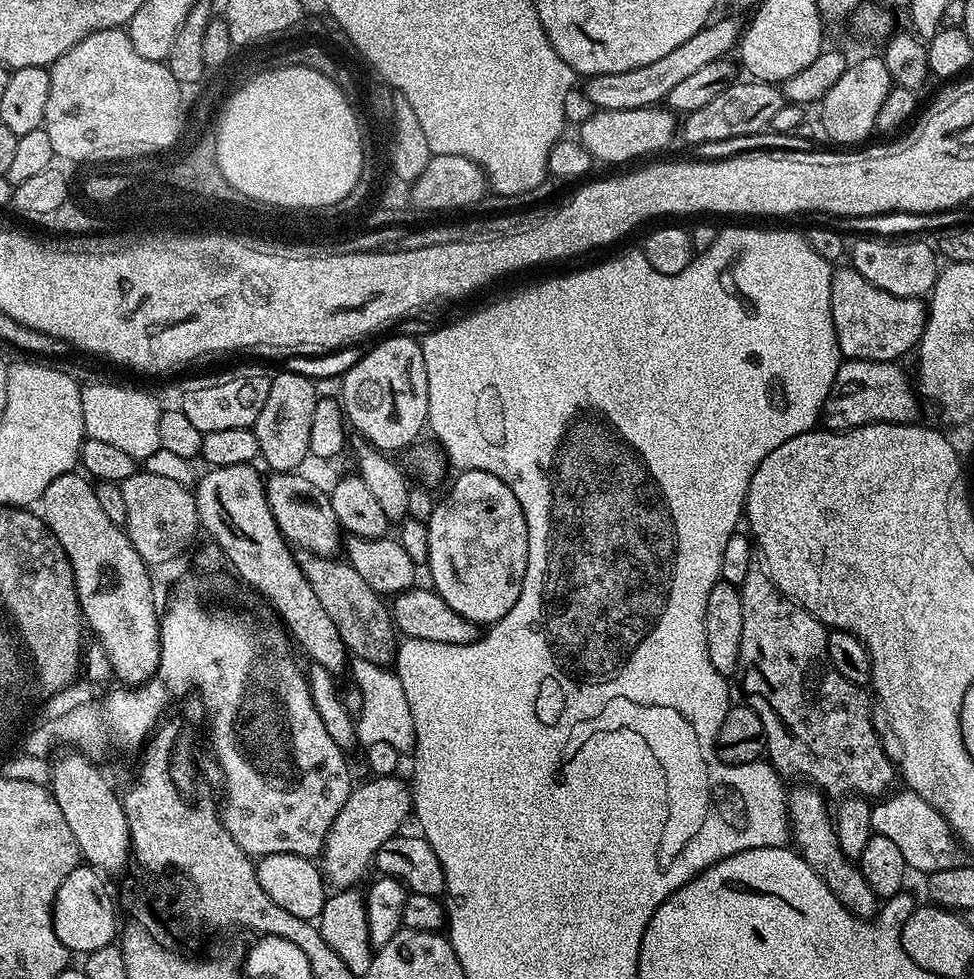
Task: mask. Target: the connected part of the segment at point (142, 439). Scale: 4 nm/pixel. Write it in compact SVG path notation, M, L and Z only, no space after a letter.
M84 384L80 389L82 394L82 418L84 419L85 433L98 442L107 442L117 450L130 454L138 462L151 458L155 452L161 451L158 438L158 422L160 421L160 408L155 402L151 391L143 392L140 388L123 388L120 384Z

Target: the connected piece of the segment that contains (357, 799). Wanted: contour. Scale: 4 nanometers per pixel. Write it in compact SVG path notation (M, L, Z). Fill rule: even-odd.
M399 775L378 776L368 778L365 784L357 783L346 798L342 810L338 810L338 814L328 831L328 836L324 839L324 850L322 853L322 861L324 860L324 864L322 863L322 875L333 889L343 890L359 885L359 880L367 874L368 868L370 872L370 869L373 867L376 851L380 849L382 842L386 842L391 836L397 835L401 831L400 823L407 816L409 819L410 813L414 808L412 789L405 781L403 784L400 779Z

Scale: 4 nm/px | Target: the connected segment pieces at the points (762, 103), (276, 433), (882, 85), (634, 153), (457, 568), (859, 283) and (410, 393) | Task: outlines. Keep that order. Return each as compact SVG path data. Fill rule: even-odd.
M751 78L742 80L734 82L726 90L722 90L722 94L718 94L718 98L714 98L710 102L706 102L706 106L702 106L702 110L694 110L683 117L682 136L684 132L686 143L716 144L719 140L736 140L739 136L752 136L759 128L767 129L771 125L774 114L778 114L778 110L782 110L782 106L786 103L783 91L777 85L766 84L763 80Z
M281 370L275 373L270 382L270 394L266 394L266 402L262 406L262 414L258 414L254 431L258 438L259 459L269 464L272 472L295 472L303 469L304 459L310 456L310 425L314 414L314 406L318 399L317 381L310 376L297 372Z
M879 55L864 56L857 64L856 61L849 63L842 78L838 78L838 82L830 86L824 99L819 101L819 127L836 143L833 144L836 146L856 146L867 141L869 139L867 136L876 132L878 109L882 106L882 102L886 102L886 94L890 94L893 87L890 70L886 70L884 61Z
M653 106L651 108L639 108L638 110L603 110L593 111L586 123L579 125L578 141L589 152L591 159L604 164L624 164L627 160L636 160L639 156L648 156L651 152L660 152L672 140L672 135L677 135L678 120L667 107Z
M482 470L461 471L452 489L437 503L428 526L428 562L426 571L432 575L431 587L454 610L477 626L491 626L518 602L522 578L528 561L528 531L522 506L514 498L514 490L494 474Z
M840 266L832 273L830 310L834 318L836 341L841 357L849 360L899 361L919 345L928 320L928 309L920 298L898 298L878 290L850 266Z
M392 336L381 344L365 351L360 360L342 377L344 396L342 407L347 423L365 436L371 447L381 452L396 454L396 451L407 449L417 439L420 431L425 431L428 422L428 383L426 382L426 362L417 341L408 336Z

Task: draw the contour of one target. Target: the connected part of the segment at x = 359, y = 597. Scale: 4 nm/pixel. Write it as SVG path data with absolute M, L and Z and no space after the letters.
M303 550L297 551L295 558L302 574L306 574L306 582L310 582L310 590L314 590L314 598L318 598L318 602L322 602L322 610L330 614L330 622L338 626L338 634L349 653L358 659L391 665L396 659L398 629L385 597L366 586L362 574L358 574L358 570L354 570L343 559L319 556Z

